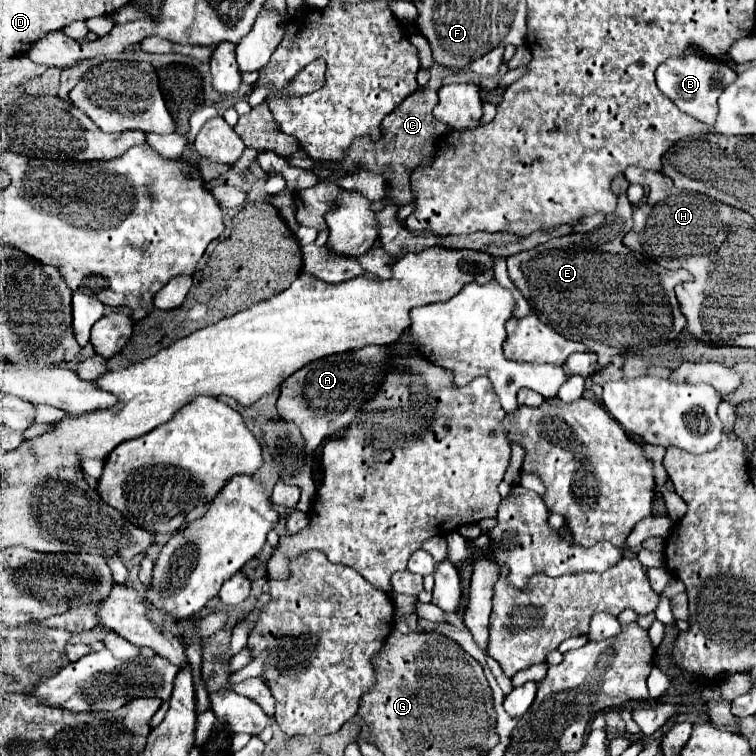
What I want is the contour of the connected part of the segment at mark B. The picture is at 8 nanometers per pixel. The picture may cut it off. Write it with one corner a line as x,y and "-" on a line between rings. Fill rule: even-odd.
689,54
689,56
665,60
657,68
655,78
657,78
659,90
663,94
667,94
683,112
695,116
697,120
701,120
705,124
713,124
715,116
717,116
717,98
721,96
725,86
729,86
737,78
737,74
723,62
715,62
707,56

